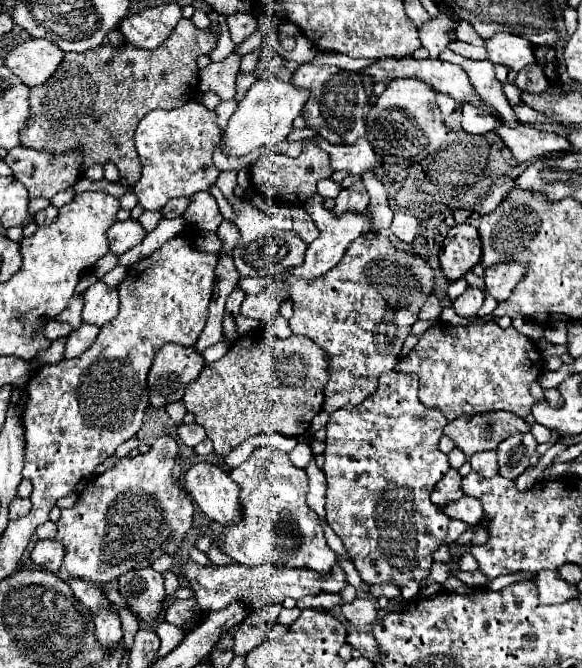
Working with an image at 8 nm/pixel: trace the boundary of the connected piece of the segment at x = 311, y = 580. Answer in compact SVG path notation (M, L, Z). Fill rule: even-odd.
M185 560L181 566L181 574L189 582L189 586L195 590L197 602L205 612L221 610L221 608L229 606L229 602L233 602L233 598L245 598L245 602L249 602L249 606L253 606L253 610L257 610L257 608L270 603L282 604L287 597L297 601L304 596L316 595L319 592L337 594L347 584L345 572L339 564L335 564L333 570L329 570L327 574L319 574L307 568L292 569L271 566L271 564L263 564L263 566L241 566L241 564L201 566L201 564L195 564L193 560Z

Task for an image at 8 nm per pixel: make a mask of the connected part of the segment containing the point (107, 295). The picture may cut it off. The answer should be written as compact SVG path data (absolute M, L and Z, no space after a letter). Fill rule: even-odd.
M103 282L93 284L83 292L85 308L83 308L83 322L103 326L113 320L119 312L119 290L109 288Z

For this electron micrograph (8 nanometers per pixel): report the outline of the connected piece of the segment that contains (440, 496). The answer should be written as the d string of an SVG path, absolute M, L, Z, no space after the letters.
M449 468L447 474L433 488L431 502L437 504L437 506L441 506L441 504L447 504L447 502L455 502L461 496L463 496L461 494L461 474L457 470Z

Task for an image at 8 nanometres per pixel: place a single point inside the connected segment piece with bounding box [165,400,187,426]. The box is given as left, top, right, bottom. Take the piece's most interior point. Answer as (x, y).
(176, 410)

